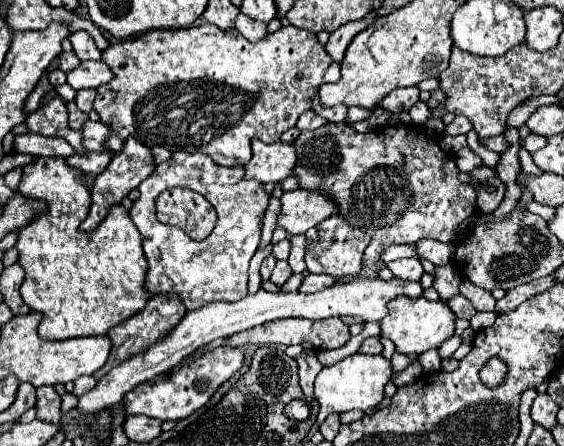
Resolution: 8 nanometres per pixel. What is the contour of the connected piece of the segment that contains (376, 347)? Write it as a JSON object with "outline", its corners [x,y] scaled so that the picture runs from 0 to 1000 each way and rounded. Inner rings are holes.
{"outline":[[[663,753],[663,758],[649,758],[638,776],[638,789],[642,794],[674,794],[677,789],[677,771],[674,771],[674,758]]]}

